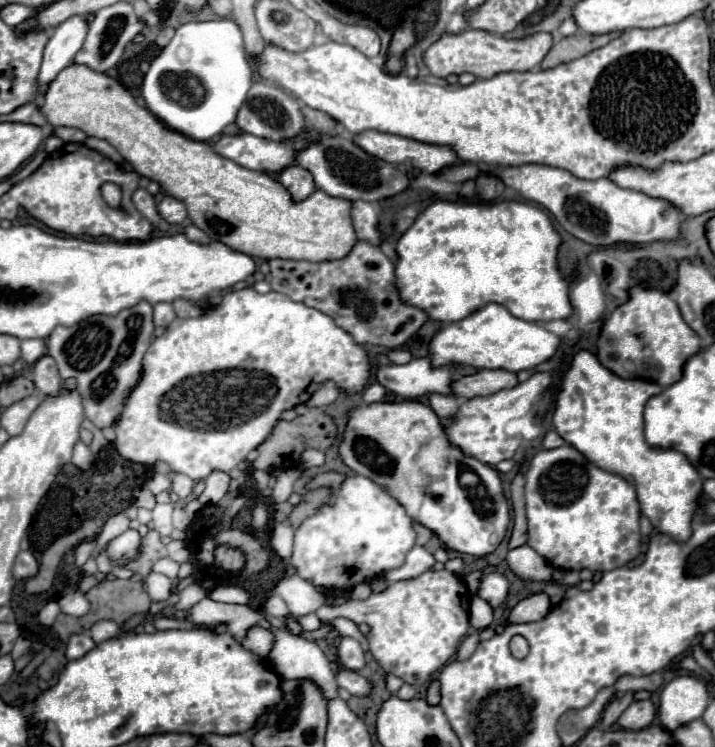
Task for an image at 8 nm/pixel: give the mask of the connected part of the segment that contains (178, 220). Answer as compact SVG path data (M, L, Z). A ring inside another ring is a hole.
M166 195L160 203L158 203L158 211L160 215L172 223L172 225L182 225L186 219L188 219L188 211L186 211L186 205L170 195Z

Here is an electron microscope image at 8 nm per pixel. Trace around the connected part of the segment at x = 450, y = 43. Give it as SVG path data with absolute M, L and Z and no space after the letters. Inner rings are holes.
M466 29L458 35L444 33L436 43L432 43L424 55L422 61L428 67L432 75L438 77L448 77L448 75L462 75L462 73L472 73L480 79L494 77L504 71L530 71L540 65L548 49L552 47L552 33L534 33L522 39L506 39L502 35L486 33L486 31L476 31L476 29Z

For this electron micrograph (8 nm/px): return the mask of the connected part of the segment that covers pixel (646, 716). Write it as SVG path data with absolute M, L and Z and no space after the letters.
M650 699L646 701L632 701L628 705L628 709L620 715L618 725L622 729L630 729L630 731L638 731L638 729L646 729L656 717L656 709L654 703Z

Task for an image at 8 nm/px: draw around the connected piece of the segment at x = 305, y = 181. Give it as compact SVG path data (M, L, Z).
M292 163L286 169L280 171L280 183L292 193L294 201L300 201L304 197L308 197L312 191L316 191L314 187L314 179L310 175L310 171L306 171L304 167Z

